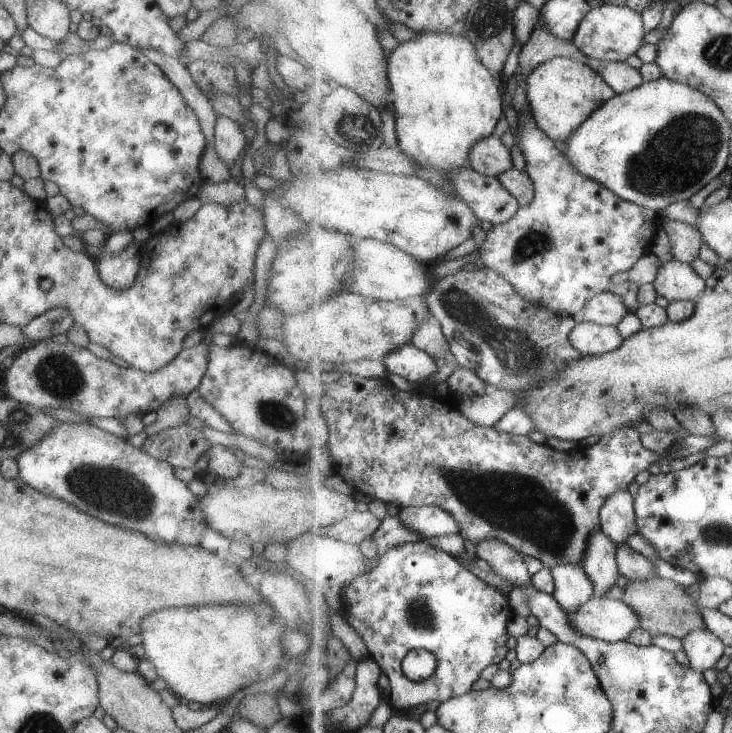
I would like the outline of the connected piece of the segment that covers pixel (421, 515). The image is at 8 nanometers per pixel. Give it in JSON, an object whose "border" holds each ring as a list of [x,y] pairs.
{"border":[[[404,507],[397,517],[412,532],[418,533],[427,540],[462,532],[460,522],[446,509],[440,507]]]}

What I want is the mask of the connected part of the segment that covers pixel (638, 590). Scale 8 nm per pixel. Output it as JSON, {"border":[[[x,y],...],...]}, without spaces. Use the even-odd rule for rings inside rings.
{"border":[[[659,576],[647,581],[630,581],[624,601],[635,608],[637,614],[641,616],[642,627],[654,636],[669,634],[684,640],[691,632],[700,629],[709,630],[708,623],[701,613],[700,602],[682,584]]]}

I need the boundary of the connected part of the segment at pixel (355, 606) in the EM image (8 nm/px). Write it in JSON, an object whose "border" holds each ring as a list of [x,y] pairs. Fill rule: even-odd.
{"border":[[[426,541],[392,547],[380,559],[369,574],[347,582],[337,591],[331,590],[329,594],[333,596],[333,616],[336,621],[347,621],[356,628],[368,646],[370,657],[376,659],[391,678],[394,711],[402,712],[420,704],[428,705],[434,700],[446,703],[451,698],[474,691],[474,684],[482,678],[483,672],[492,665],[500,664],[510,652],[510,620],[515,614],[508,594],[478,578],[454,555],[436,550]],[[416,649],[429,650],[439,660],[436,674],[421,683],[412,680],[403,665],[408,654]]]}

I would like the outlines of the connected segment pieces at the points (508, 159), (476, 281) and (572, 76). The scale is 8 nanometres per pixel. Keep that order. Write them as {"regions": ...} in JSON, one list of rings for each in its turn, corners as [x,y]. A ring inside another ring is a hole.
{"regions":[[[[497,135],[482,139],[471,152],[472,168],[481,173],[498,177],[514,169],[512,150]]],[[[482,265],[480,269],[477,268],[475,270],[465,270],[462,268],[461,271],[457,271],[455,274],[446,275],[440,278],[440,280],[437,279],[437,281],[434,282],[433,289],[426,295],[426,298],[434,318],[439,323],[442,323],[447,340],[451,342],[451,352],[454,354],[460,366],[472,370],[479,378],[484,380],[486,384],[491,384],[498,389],[504,389],[519,395],[523,394],[523,392],[527,391],[535,382],[552,378],[552,376],[556,374],[556,370],[560,370],[566,363],[572,362],[573,360],[580,360],[584,357],[583,353],[581,353],[570,340],[571,332],[578,326],[578,323],[581,321],[580,318],[568,315],[564,312],[547,309],[541,304],[537,305],[533,302],[528,302],[505,276],[502,276],[499,272],[486,266]]],[[[558,57],[541,64],[528,81],[529,106],[544,132],[558,142],[570,142],[600,107],[618,95],[602,73],[585,62],[568,57]]]]}

